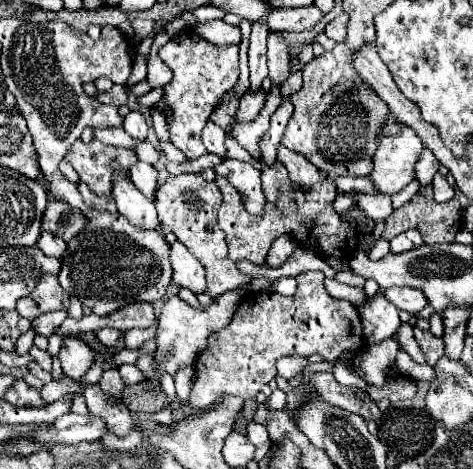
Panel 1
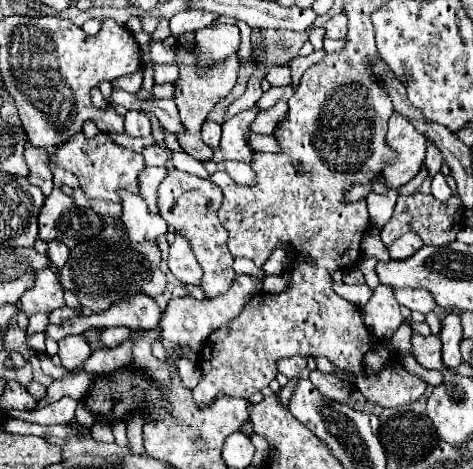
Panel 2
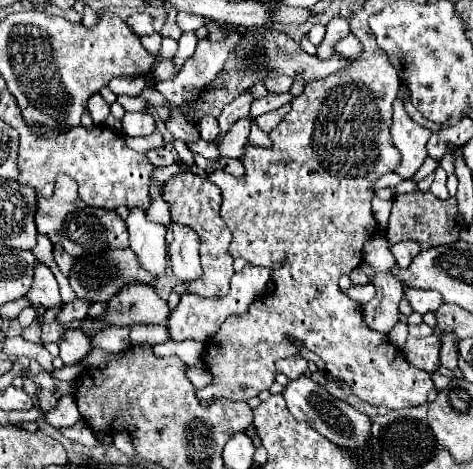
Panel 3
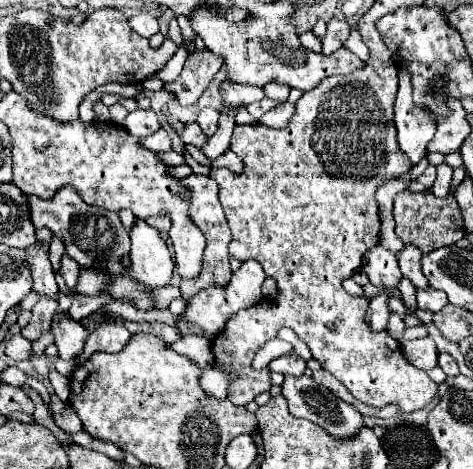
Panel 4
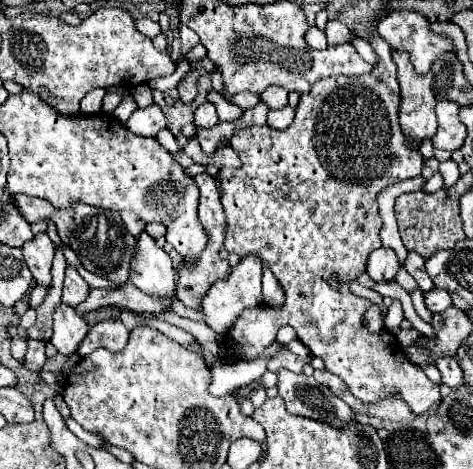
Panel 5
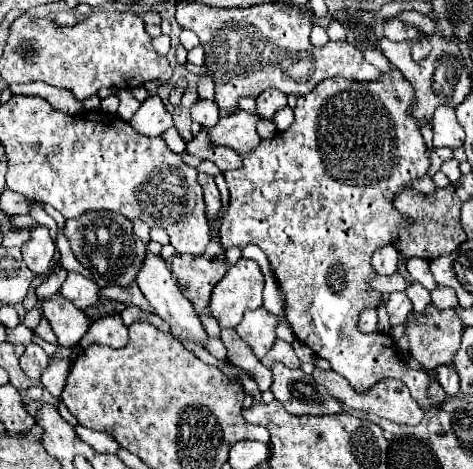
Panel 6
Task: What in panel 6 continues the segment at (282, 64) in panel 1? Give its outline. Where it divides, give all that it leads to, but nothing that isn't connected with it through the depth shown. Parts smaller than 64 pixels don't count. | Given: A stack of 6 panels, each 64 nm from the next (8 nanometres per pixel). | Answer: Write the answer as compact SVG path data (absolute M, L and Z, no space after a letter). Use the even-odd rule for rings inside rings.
M268 88L258 96L258 106L256 110L260 110L260 114L264 118L272 118L274 112L278 112L280 108L286 106L286 96L284 92L276 92L276 88Z

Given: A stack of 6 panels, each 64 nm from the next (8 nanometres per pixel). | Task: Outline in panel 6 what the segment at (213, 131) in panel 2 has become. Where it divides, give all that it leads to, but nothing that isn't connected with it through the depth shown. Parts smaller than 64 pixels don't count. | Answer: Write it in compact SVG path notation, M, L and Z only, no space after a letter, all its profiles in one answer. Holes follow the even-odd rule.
M198 100L192 106L192 120L198 122L200 126L204 126L204 128L214 126L220 120L218 106L214 102L210 102L210 100Z

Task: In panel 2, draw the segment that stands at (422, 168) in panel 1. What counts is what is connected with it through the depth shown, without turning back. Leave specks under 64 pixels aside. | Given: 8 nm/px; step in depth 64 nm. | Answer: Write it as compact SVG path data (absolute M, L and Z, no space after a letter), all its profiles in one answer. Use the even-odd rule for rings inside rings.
M428 144L428 148L426 148L426 158L424 158L422 166L424 166L424 170L428 172L428 176L434 176L434 174L440 172L442 154L440 154L440 150L436 150L436 146Z

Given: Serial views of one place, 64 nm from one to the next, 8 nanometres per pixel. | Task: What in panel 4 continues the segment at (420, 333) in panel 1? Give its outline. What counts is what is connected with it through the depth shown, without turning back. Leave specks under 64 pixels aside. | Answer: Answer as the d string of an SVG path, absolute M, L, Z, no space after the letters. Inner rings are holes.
M430 336L420 338L420 340L402 342L402 352L416 368L422 368L422 370L430 370L438 364L438 350Z

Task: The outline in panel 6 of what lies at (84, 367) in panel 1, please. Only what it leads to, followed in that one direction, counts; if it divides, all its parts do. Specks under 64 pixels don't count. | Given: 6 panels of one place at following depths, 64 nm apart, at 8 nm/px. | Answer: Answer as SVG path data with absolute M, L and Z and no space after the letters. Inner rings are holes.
M54 294L42 302L44 316L52 324L52 330L56 334L58 346L62 348L76 348L80 338L88 332L90 320L86 314L76 308L72 302L64 300L62 294Z

